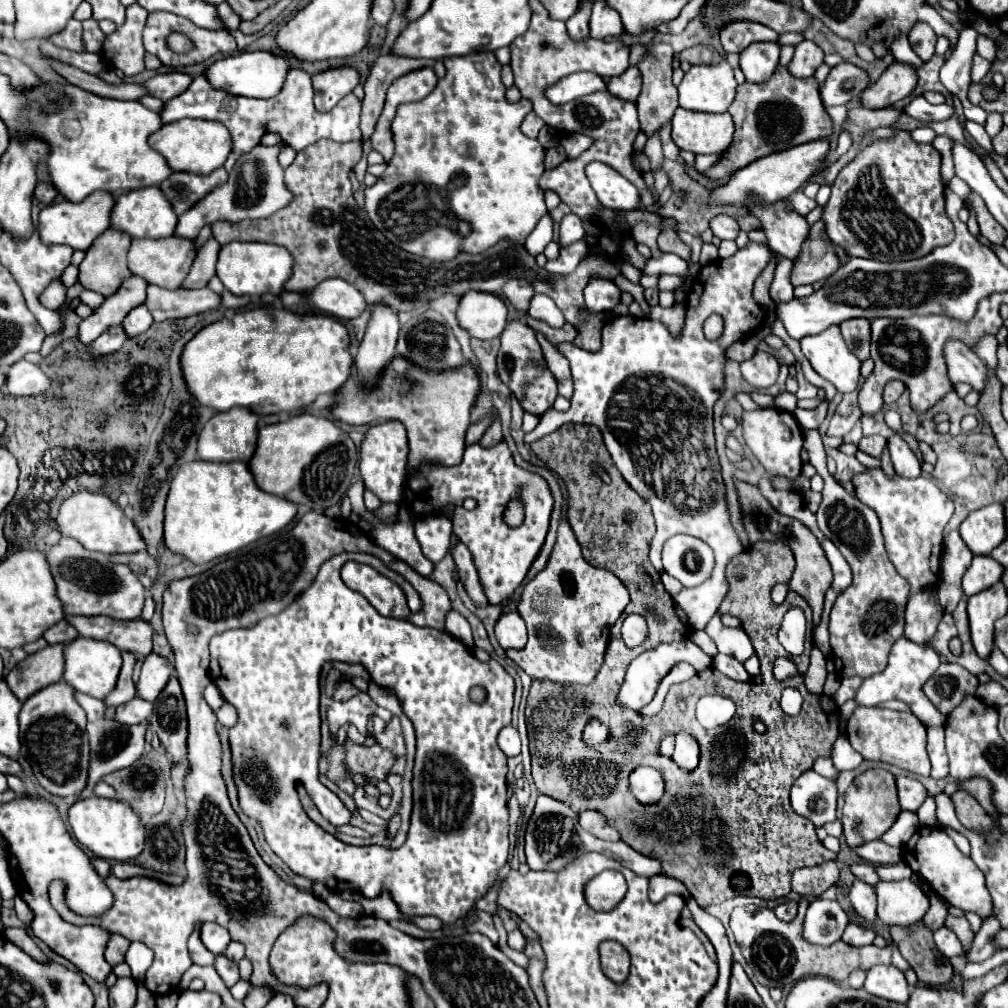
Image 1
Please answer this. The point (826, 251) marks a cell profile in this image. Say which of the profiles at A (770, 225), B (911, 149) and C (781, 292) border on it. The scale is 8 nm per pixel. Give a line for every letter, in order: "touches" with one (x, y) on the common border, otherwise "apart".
A: touches (803, 243)
B: touches (826, 231)
C: touches (790, 276)

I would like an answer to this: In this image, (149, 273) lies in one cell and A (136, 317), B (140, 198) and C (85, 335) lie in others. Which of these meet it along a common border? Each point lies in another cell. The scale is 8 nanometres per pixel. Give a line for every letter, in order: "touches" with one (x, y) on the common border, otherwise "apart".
A: apart
B: touches (153, 238)
C: touches (141, 278)

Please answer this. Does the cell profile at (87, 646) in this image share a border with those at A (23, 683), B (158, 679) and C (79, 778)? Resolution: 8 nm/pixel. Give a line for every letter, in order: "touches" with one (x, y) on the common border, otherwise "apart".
A: touches (64, 661)
B: apart
C: touches (69, 684)

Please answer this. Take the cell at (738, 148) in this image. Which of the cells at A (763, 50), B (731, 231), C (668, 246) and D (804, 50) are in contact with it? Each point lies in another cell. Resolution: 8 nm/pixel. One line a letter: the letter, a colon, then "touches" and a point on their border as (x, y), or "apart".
A: touches (764, 80)
B: apart
C: apart
D: touches (796, 76)

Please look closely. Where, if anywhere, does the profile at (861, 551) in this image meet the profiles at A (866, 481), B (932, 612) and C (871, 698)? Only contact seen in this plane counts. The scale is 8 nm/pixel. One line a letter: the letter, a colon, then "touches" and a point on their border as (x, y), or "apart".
A: touches (884, 540)
B: touches (903, 614)
C: touches (887, 659)

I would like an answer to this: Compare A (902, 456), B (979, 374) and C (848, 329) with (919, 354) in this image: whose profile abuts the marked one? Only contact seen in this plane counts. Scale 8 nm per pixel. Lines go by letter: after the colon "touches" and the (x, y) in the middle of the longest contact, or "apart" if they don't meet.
A: apart
B: touches (945, 357)
C: touches (870, 338)

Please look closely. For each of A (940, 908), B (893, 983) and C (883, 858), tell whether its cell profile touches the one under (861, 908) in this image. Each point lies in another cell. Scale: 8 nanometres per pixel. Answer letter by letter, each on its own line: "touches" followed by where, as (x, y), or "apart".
A: apart
B: apart
C: apart

